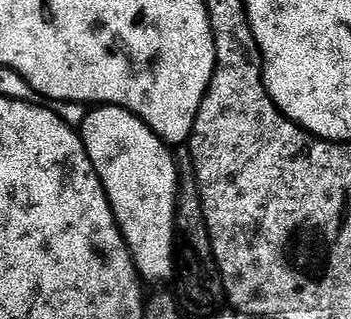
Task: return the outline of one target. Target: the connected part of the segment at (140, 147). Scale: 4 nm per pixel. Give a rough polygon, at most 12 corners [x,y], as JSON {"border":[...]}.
{"border":[[122,107],[87,110],[94,172],[143,280],[176,271],[171,148]]}

